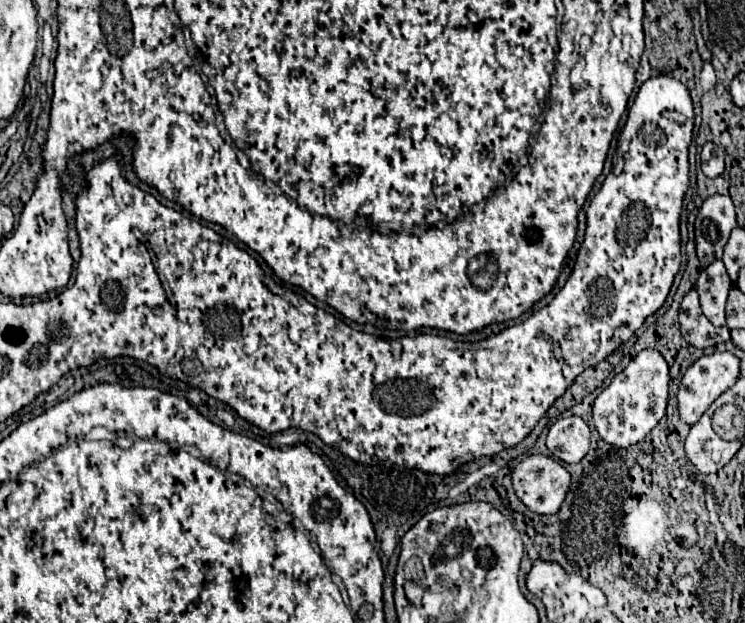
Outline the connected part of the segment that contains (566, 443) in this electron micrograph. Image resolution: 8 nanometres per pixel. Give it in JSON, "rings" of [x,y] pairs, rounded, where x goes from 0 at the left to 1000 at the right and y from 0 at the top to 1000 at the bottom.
{"rings":[[[776,668],[752,671],[738,684],[733,716],[744,735],[760,745],[779,742],[792,719],[792,687]]]}

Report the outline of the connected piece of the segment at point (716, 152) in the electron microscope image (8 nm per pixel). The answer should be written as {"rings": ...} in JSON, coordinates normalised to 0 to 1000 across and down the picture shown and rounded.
{"rings":[[[948,228],[945,238],[942,238],[942,273],[950,286],[961,286],[972,276],[972,244],[956,231],[956,228]]]}

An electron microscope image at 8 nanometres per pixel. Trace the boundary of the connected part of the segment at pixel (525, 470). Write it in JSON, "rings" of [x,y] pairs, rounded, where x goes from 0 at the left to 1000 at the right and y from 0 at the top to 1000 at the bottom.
{"rings":[[[717,729],[703,735],[701,742],[695,742],[687,754],[687,780],[693,796],[714,819],[722,825],[746,825],[752,819],[752,809],[762,790],[765,780],[765,761],[762,754],[746,742],[738,732],[730,729]]]}

